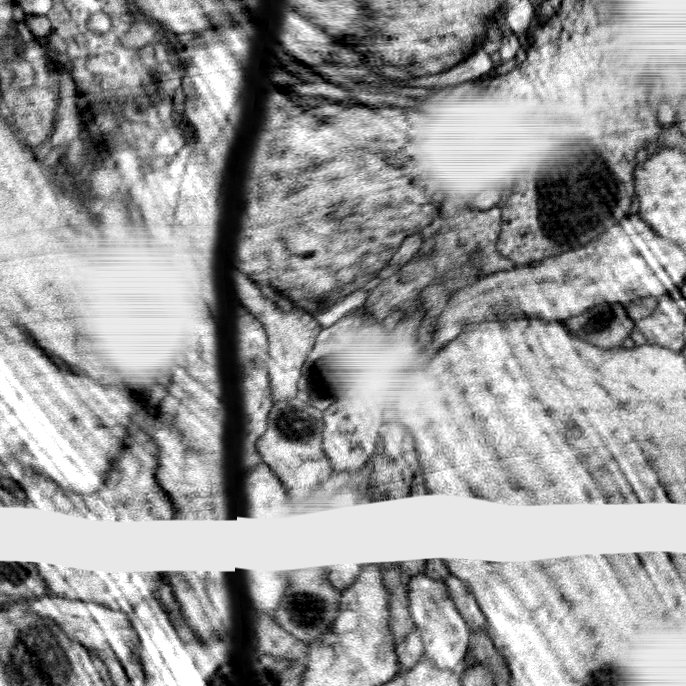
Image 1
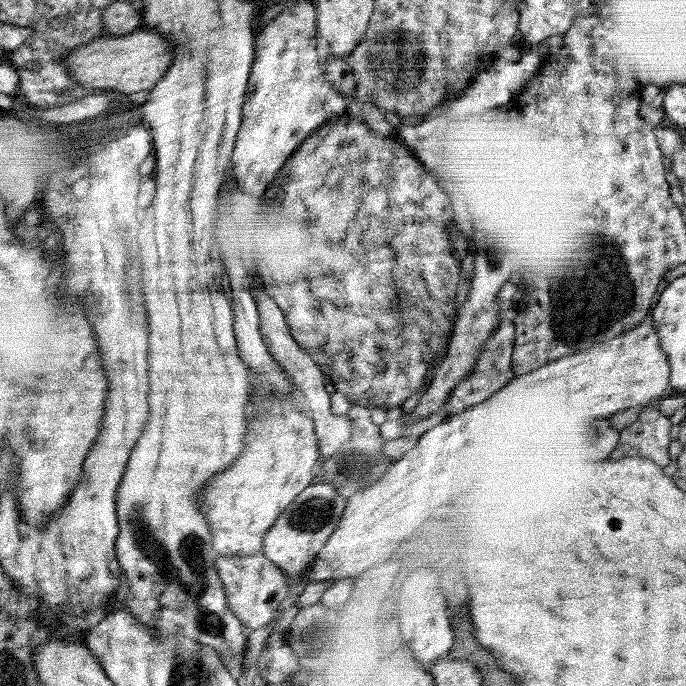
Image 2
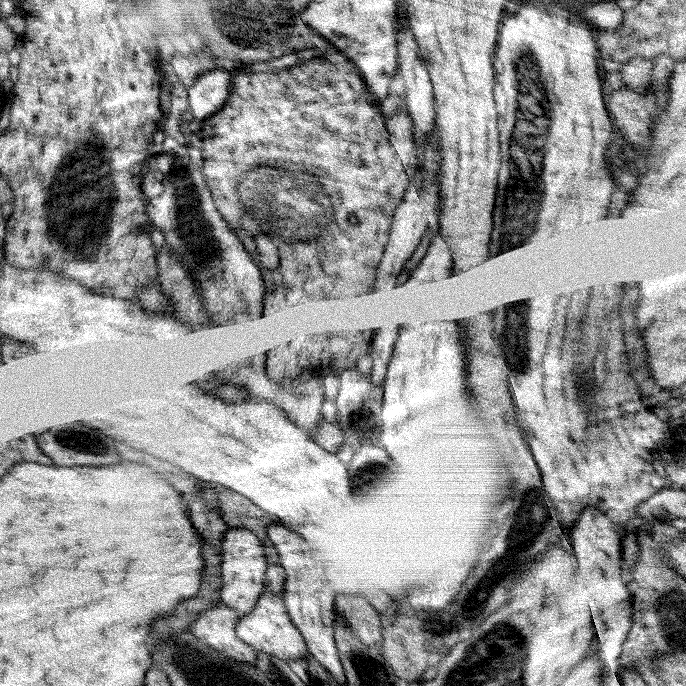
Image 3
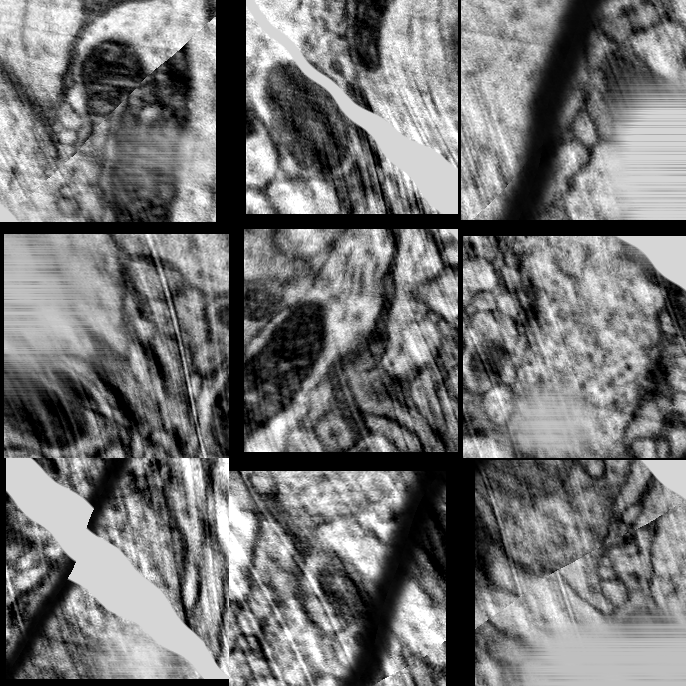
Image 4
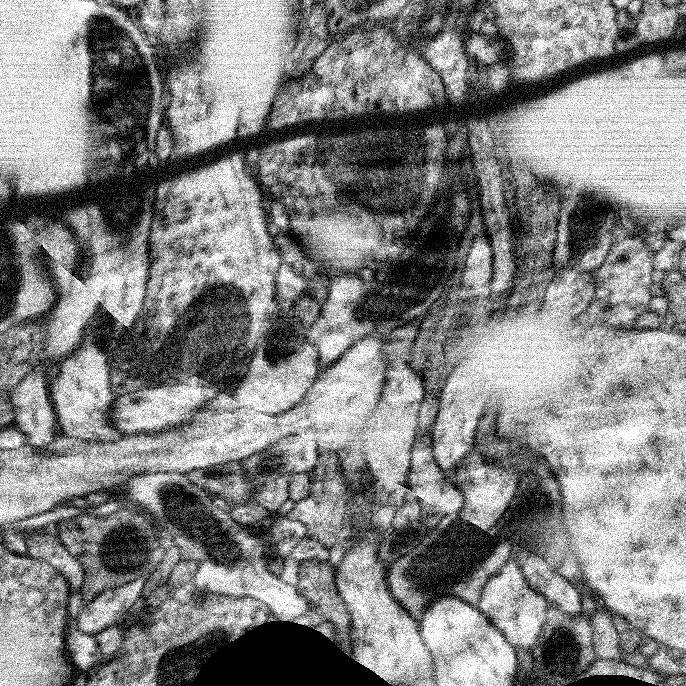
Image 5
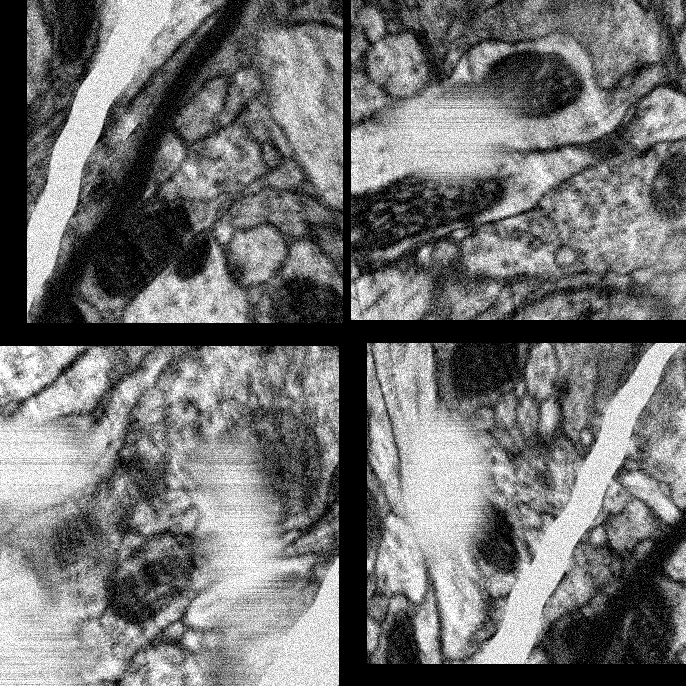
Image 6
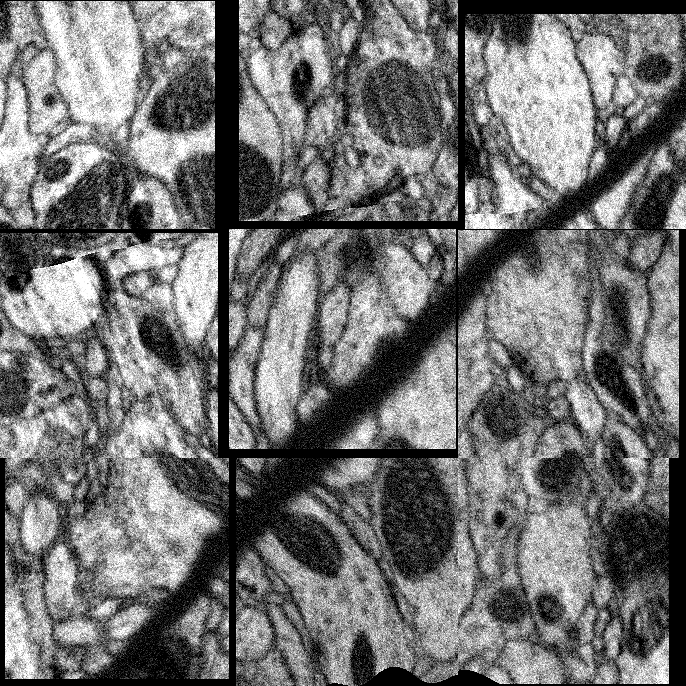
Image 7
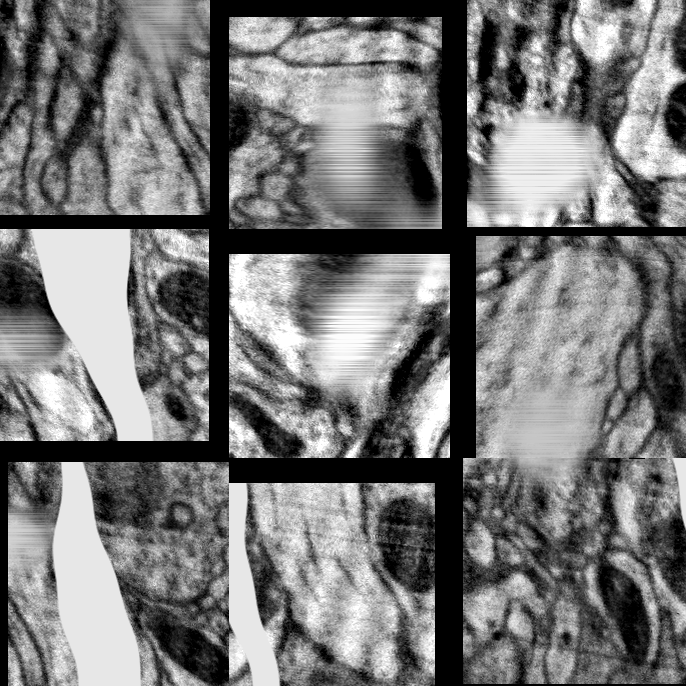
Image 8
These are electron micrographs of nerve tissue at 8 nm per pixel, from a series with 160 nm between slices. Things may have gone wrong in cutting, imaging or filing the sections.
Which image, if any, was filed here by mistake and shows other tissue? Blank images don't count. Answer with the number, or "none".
7

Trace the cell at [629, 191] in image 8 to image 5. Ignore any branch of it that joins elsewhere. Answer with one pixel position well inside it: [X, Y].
[79, 396]

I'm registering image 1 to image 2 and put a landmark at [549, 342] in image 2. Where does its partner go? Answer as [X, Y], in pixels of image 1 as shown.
[542, 232]

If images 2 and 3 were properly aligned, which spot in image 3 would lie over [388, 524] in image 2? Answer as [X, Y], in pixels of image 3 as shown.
[296, 505]

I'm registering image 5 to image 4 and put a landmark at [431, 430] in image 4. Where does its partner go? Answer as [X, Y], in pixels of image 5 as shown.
[67, 623]

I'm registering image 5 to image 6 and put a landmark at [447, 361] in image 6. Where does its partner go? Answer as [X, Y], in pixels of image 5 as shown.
[106, 509]

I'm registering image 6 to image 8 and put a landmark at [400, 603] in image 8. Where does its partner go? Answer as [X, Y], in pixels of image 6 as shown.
[112, 442]

